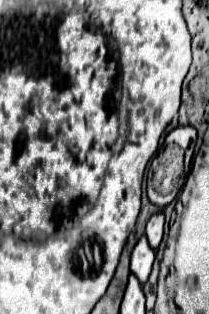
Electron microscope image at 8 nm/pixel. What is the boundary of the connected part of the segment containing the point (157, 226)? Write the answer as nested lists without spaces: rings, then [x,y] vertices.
[[[155,213],[149,223],[147,223],[147,229],[145,229],[145,237],[151,245],[151,249],[157,251],[161,239],[163,239],[163,225],[165,225],[165,219],[163,219],[163,213]]]

